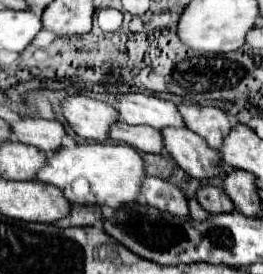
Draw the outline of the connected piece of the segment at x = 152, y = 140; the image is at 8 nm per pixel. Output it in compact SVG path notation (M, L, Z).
M115 121L109 129L109 139L131 145L133 149L141 153L161 153L163 151L163 139L159 135L159 129L149 127L149 125L127 125L127 123Z

